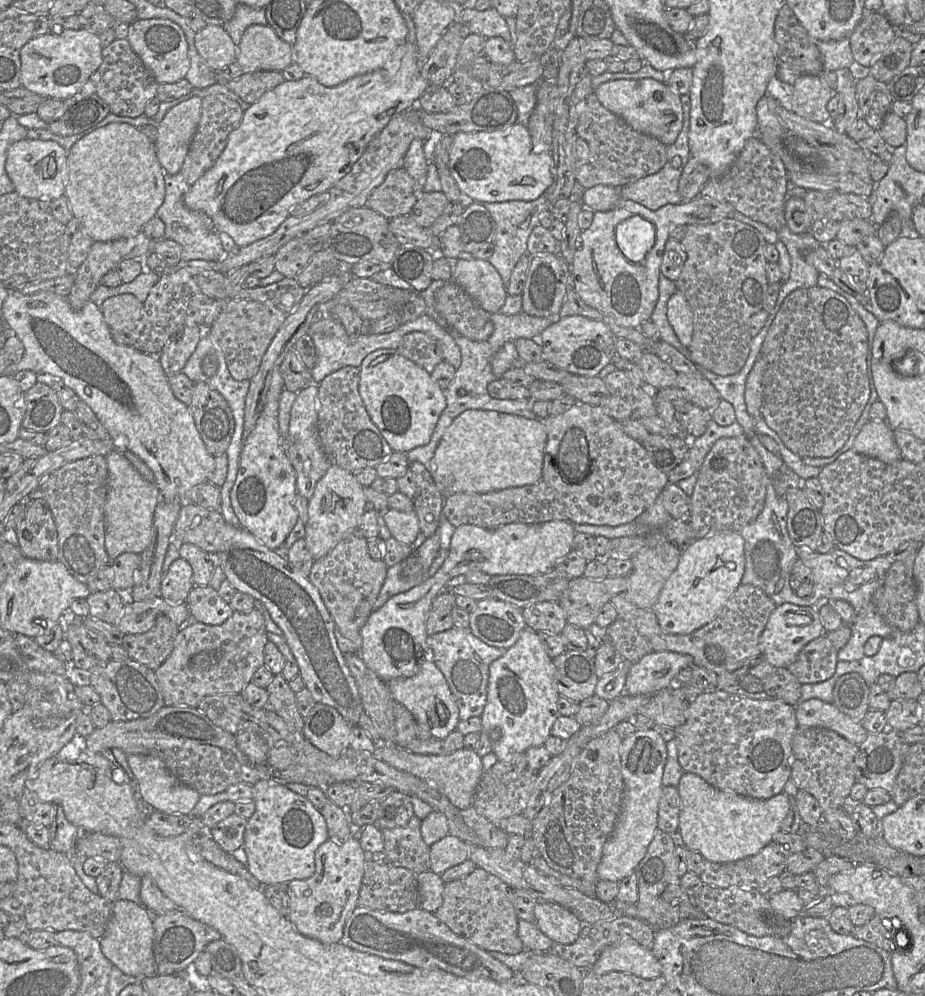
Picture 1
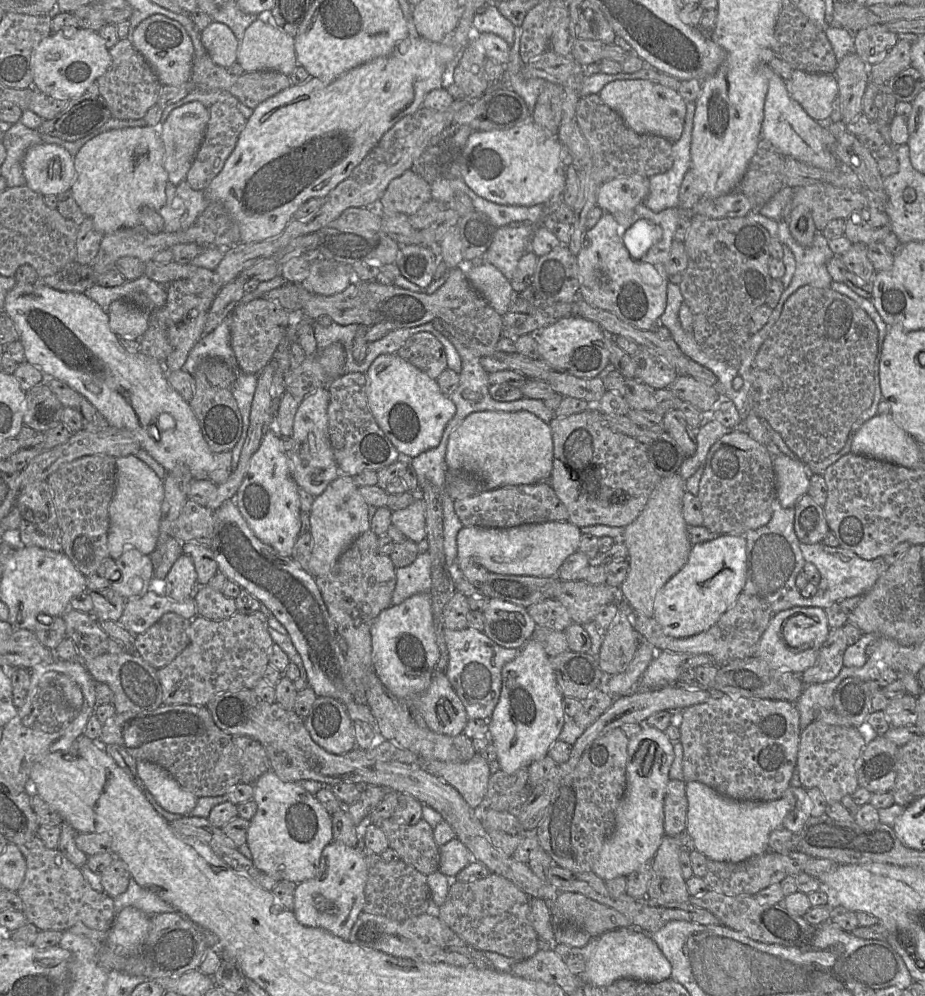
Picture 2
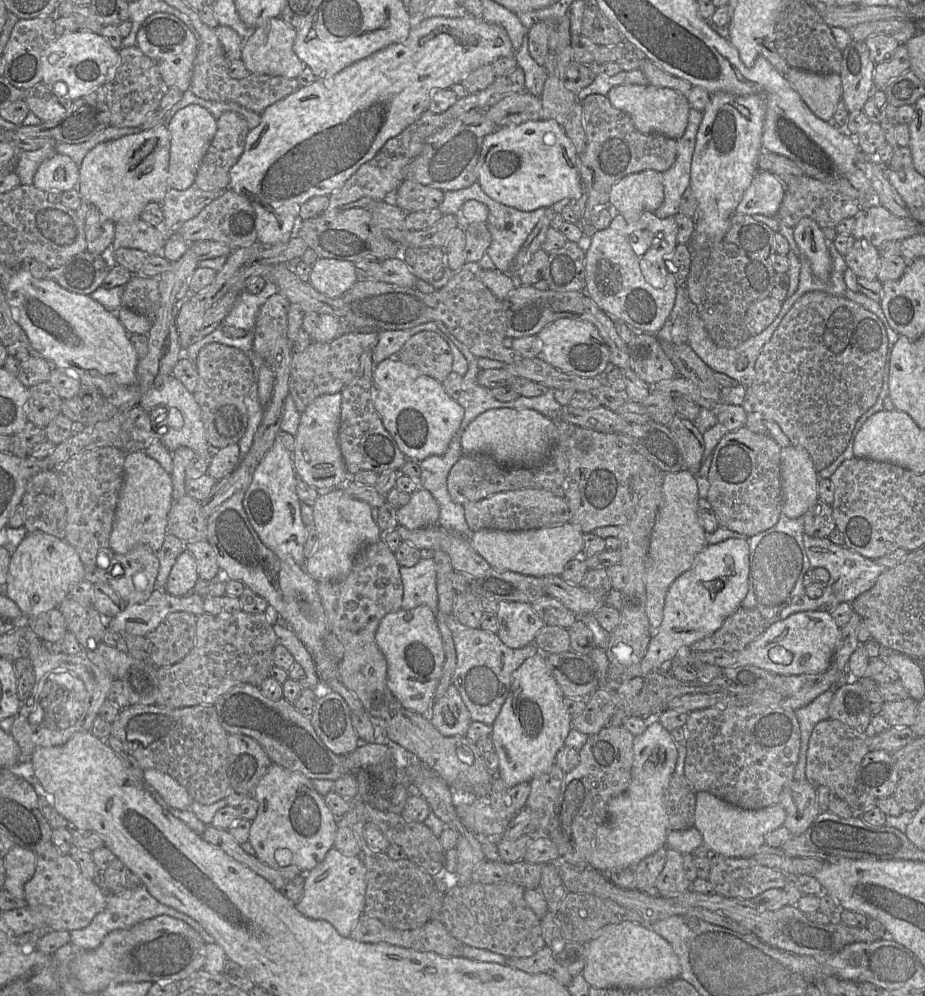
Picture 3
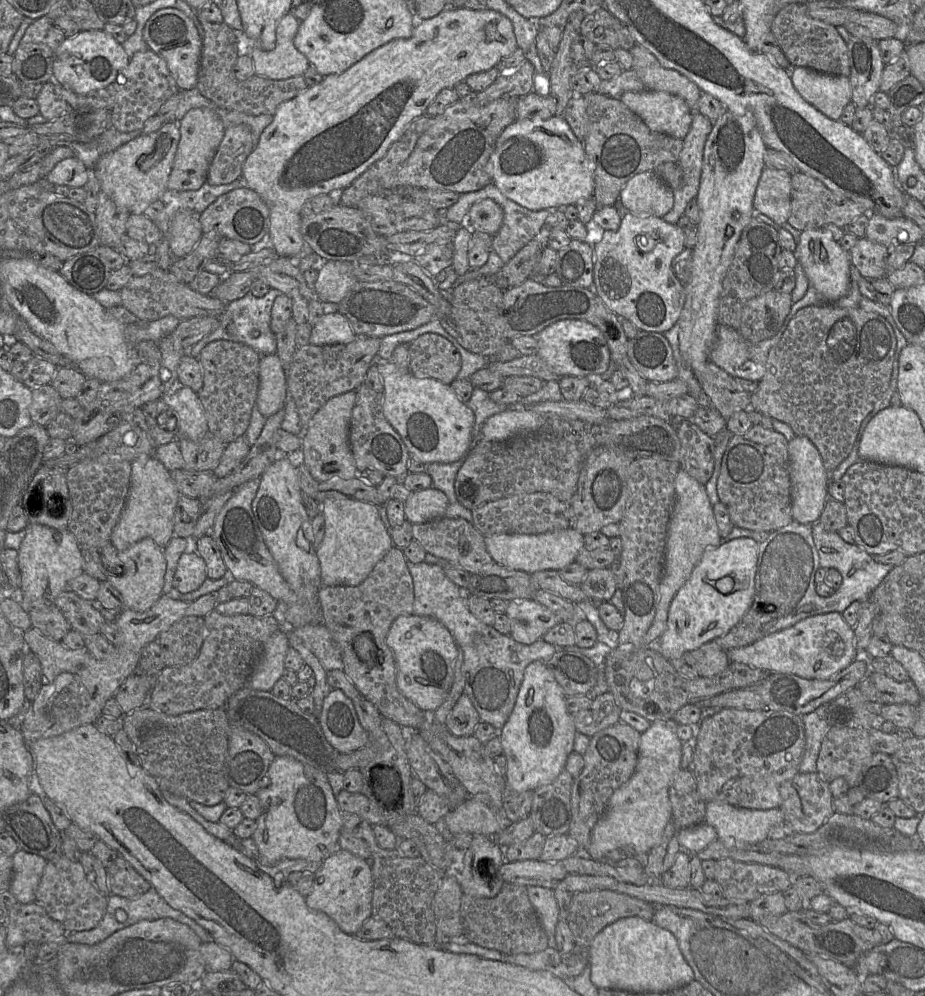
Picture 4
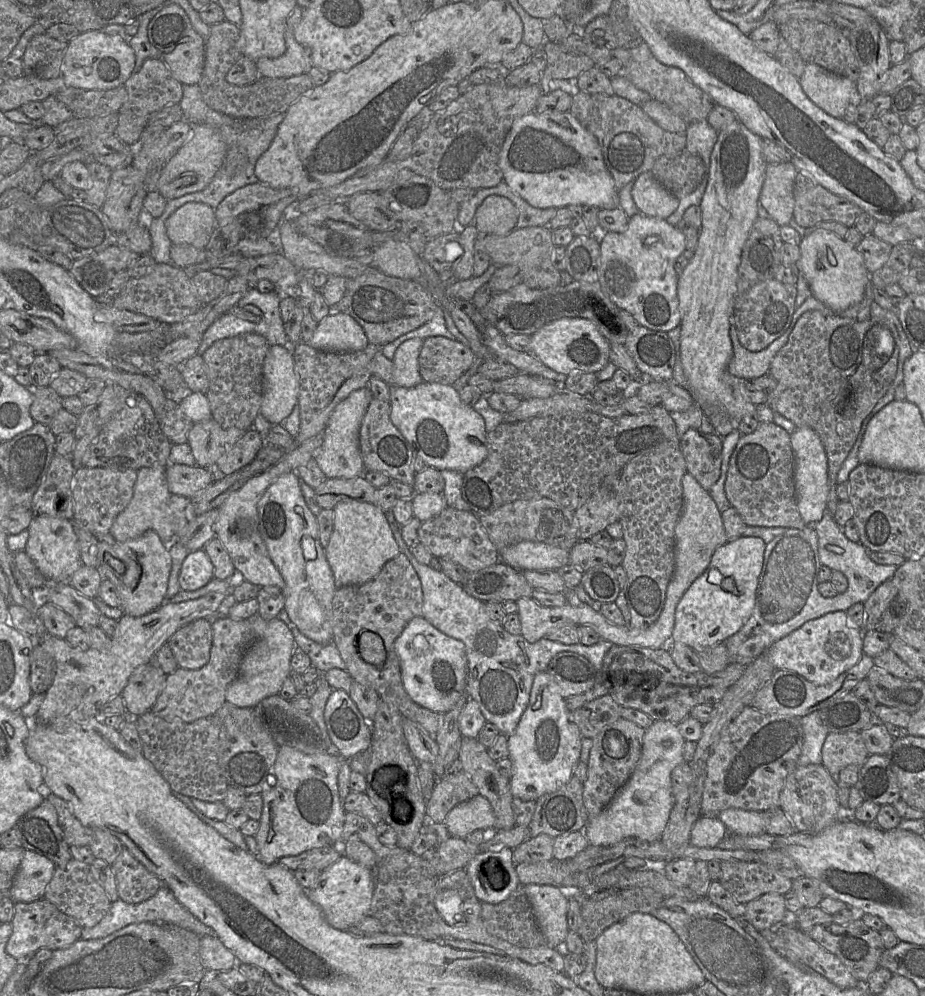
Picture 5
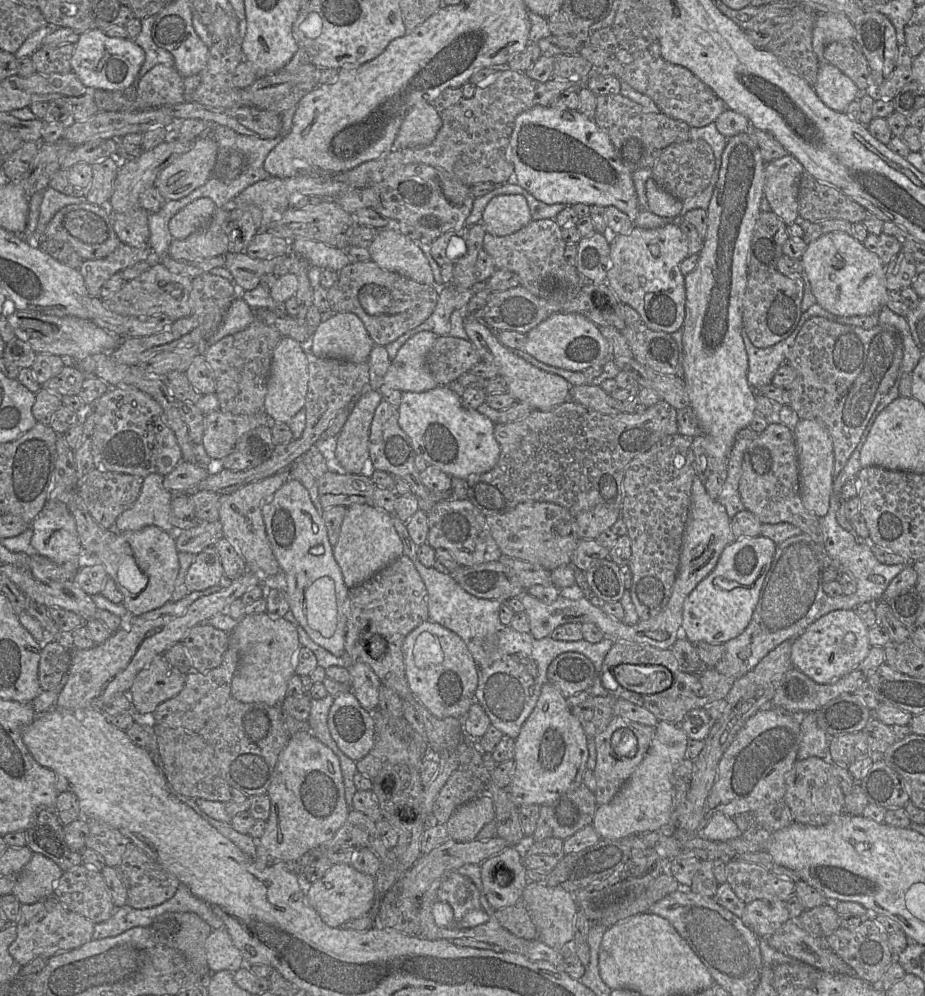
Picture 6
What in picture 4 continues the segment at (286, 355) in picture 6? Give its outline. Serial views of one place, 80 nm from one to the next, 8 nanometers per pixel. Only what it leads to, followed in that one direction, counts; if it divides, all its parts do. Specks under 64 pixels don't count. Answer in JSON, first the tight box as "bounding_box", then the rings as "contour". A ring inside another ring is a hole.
{"bounding_box":[256,353,286,418],"contour":[[[276,353],[261,357],[256,399],[258,410],[268,418],[285,407],[286,397],[286,374],[279,357]]]}

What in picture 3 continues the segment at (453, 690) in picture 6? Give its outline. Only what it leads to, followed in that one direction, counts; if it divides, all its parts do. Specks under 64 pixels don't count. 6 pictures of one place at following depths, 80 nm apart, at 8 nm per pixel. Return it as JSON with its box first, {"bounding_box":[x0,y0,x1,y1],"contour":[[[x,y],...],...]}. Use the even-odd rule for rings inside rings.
{"bounding_box":[375,605,444,717],"contour":[[[422,605],[385,615],[375,633],[375,642],[387,663],[387,686],[405,709],[428,717],[442,676],[444,649],[435,613]]]}

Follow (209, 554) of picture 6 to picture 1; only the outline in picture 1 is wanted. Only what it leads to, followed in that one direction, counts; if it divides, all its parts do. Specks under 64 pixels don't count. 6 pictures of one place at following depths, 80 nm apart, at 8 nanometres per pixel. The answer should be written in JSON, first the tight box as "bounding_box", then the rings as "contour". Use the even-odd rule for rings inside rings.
{"bounding_box":[160,558,193,603],"contour":[[[183,558],[172,562],[166,574],[162,573],[160,596],[170,603],[185,602],[193,588],[193,570]]]}

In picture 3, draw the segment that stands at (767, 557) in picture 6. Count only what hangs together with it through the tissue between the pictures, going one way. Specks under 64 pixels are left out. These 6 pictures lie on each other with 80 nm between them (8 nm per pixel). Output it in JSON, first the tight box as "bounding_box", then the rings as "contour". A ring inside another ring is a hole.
{"bounding_box":[640,538,749,672],"contour":[[[729,538],[717,544],[706,546],[694,559],[692,566],[681,574],[669,587],[663,610],[663,620],[655,636],[651,637],[645,656],[640,662],[643,672],[660,669],[663,663],[673,660],[679,651],[689,649],[696,641],[716,632],[724,621],[732,615],[745,599],[749,589],[749,544],[746,539]],[[725,580],[724,586],[716,590],[714,582]]]}

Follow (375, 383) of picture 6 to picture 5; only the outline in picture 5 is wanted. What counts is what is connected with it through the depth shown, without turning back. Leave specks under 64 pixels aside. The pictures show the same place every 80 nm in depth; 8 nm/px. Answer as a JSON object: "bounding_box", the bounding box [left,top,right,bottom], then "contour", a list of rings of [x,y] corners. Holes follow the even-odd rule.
{"bounding_box":[392,338,423,388],"contour":[[[412,338],[401,343],[392,359],[392,384],[411,388],[423,382],[419,372],[419,354],[423,339]]]}

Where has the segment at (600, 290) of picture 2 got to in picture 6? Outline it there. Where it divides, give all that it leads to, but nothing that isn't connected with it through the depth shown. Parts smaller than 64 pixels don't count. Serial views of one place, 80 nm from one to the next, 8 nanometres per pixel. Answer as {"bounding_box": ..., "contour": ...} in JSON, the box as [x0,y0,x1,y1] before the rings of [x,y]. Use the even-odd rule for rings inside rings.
{"bounding_box":[606,156,804,334],"contour":[[[786,156],[765,164],[764,197],[771,211],[786,225],[798,216],[799,182],[804,168],[793,156]],[[670,222],[655,229],[643,229],[633,226],[627,234],[618,234],[610,242],[610,266],[606,283],[614,292],[620,303],[628,304],[635,309],[642,322],[651,330],[669,334],[683,326],[685,319],[685,276],[680,270],[680,263],[689,255],[686,235],[679,225]]]}

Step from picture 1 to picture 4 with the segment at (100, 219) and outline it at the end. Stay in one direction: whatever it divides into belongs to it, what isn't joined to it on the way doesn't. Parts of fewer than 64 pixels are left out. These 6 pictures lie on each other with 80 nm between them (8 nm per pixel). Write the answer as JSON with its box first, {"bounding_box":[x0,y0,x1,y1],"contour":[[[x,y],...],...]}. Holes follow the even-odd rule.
{"bounding_box":[93,121,180,213],"contour":[[[178,121],[165,122],[153,133],[134,138],[112,152],[100,157],[93,169],[101,192],[117,207],[129,213],[141,212],[152,202],[163,199],[180,140]]]}

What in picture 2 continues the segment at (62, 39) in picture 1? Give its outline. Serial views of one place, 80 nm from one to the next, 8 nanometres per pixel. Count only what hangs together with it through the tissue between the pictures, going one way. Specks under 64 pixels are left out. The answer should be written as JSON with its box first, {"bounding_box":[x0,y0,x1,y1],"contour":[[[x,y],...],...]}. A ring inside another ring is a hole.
{"bounding_box":[33,27,110,99],"contour":[[[64,27],[42,39],[34,49],[33,87],[58,99],[78,98],[104,74],[110,64],[109,49],[98,32],[80,27]]]}

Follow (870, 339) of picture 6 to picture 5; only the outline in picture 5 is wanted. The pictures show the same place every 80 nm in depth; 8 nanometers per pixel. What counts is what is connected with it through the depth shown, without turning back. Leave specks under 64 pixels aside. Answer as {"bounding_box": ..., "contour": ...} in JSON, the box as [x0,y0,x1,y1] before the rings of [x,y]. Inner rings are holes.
{"bounding_box":[766,310,900,513],"contour":[[[818,310],[804,312],[793,327],[787,343],[771,362],[769,373],[777,382],[766,404],[791,420],[796,427],[810,427],[820,437],[828,462],[829,496],[827,510],[834,513],[840,502],[837,493],[837,474],[851,451],[864,419],[891,386],[898,365],[900,340],[897,330],[887,319],[870,316],[858,321],[838,315],[825,315]]]}

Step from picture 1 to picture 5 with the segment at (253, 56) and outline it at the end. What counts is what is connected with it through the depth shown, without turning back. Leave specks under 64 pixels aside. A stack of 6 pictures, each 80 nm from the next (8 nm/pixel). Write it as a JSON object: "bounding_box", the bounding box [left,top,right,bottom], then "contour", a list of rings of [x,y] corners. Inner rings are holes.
{"bounding_box":[255,6,312,78],"contour":[[[296,6],[286,20],[285,53],[278,58],[259,58],[255,61],[261,78],[289,78],[308,73],[312,64],[309,51],[294,38],[294,29],[305,9]]]}

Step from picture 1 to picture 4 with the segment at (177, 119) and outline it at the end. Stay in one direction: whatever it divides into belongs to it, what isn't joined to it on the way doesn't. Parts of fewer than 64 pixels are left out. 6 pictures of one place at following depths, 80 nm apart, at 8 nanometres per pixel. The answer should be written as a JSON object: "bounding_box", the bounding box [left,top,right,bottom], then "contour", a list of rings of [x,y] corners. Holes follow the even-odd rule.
{"bounding_box":[167,108,224,191],"contour":[[[193,108],[179,121],[180,140],[167,182],[168,191],[191,191],[206,183],[211,161],[224,136],[219,116],[208,108]]]}

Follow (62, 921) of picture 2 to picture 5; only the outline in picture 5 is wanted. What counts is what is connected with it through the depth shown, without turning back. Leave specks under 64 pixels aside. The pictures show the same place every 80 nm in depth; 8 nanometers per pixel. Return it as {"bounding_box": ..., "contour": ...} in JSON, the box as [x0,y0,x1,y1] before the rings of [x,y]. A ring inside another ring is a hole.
{"bounding_box":[44,858,112,929],"contour":[[[73,858],[64,866],[56,866],[45,889],[44,898],[62,913],[72,917],[82,929],[91,928],[99,923],[108,913],[112,903],[103,887],[94,879],[90,865]]]}

